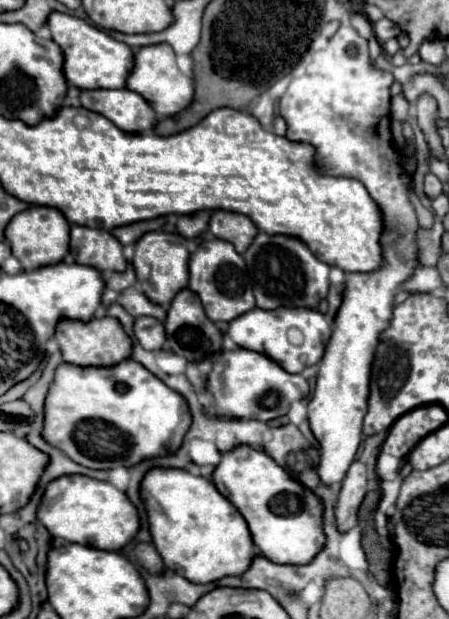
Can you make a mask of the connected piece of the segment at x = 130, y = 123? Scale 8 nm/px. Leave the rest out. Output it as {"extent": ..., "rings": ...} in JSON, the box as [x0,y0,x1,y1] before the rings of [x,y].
{"extent":[80,88,156,132],"rings":[[[128,88],[82,90],[80,102],[86,110],[106,116],[124,132],[148,132],[156,124],[156,112],[150,104]]]}

